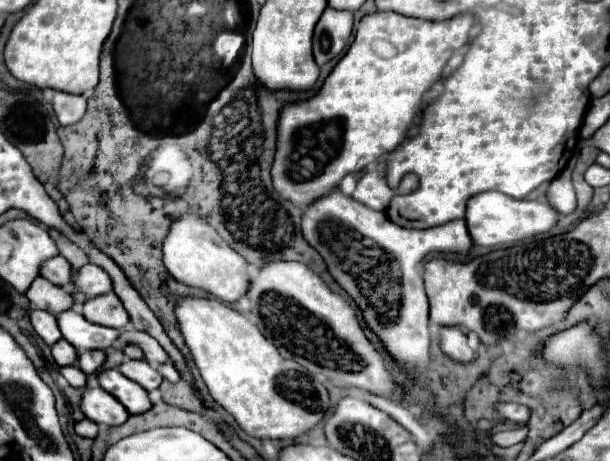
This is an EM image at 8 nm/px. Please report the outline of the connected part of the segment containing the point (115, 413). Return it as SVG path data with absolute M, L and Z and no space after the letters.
M102 388L86 390L82 396L80 408L86 414L86 418L94 420L96 424L106 424L106 426L120 426L130 416L128 410L112 394L108 394Z

